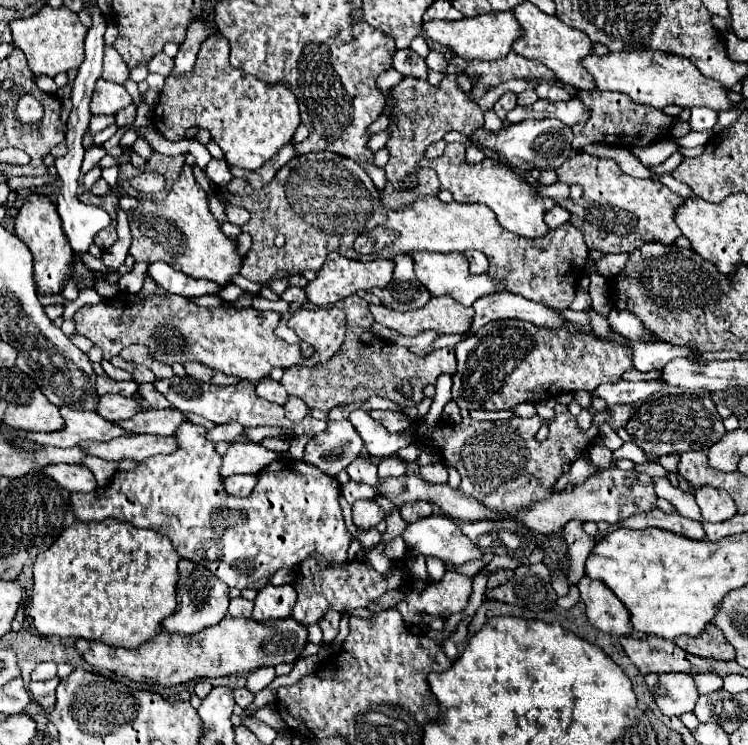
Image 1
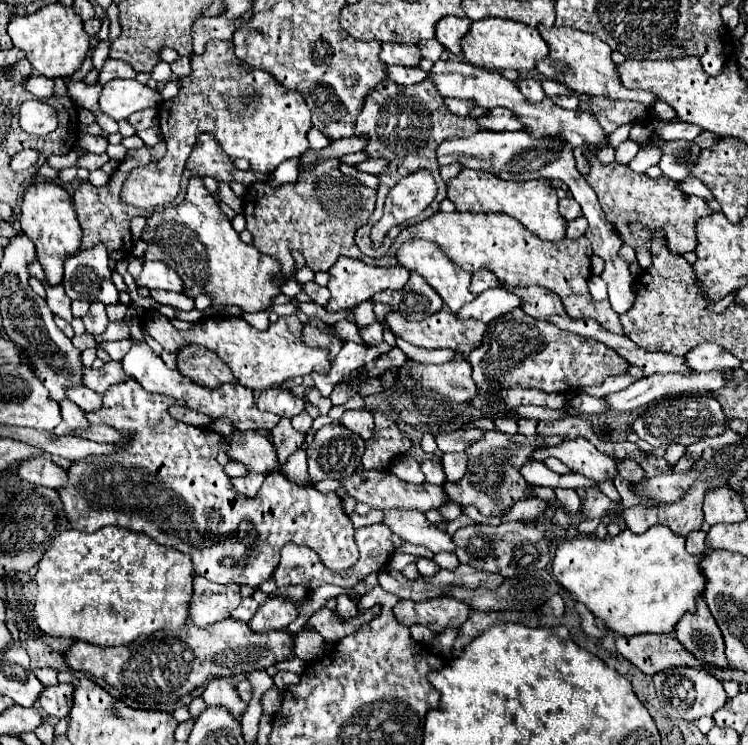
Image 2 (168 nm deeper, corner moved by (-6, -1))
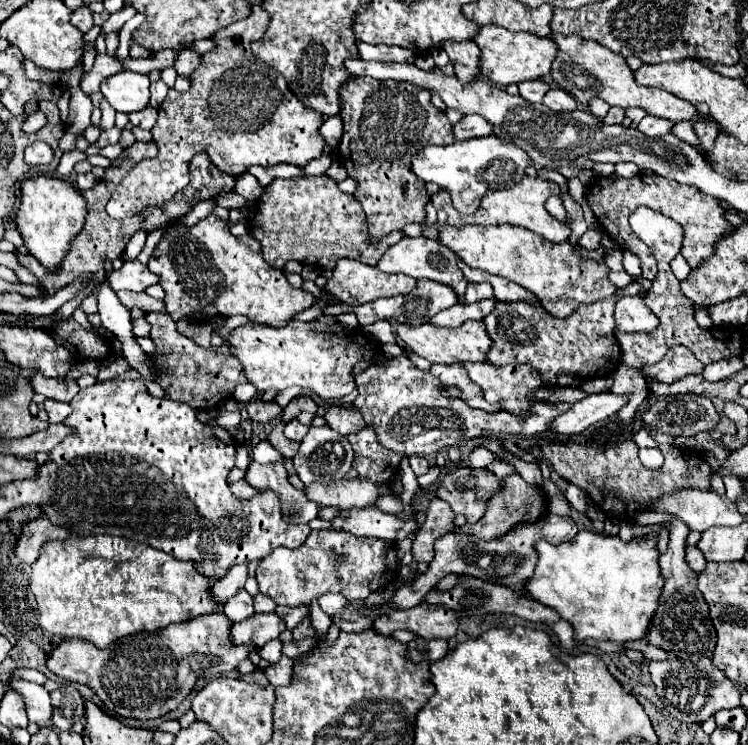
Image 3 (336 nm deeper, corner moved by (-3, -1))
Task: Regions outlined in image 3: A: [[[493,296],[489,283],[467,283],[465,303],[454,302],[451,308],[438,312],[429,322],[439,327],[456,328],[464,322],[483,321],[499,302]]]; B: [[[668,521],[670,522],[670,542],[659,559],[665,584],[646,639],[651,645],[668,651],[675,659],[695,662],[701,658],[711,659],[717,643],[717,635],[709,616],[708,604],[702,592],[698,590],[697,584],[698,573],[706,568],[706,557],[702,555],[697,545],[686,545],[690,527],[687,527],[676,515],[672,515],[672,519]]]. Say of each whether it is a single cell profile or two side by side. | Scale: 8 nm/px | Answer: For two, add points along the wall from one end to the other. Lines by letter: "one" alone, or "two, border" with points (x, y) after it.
A: two, border (492, 298), (483, 298), (471, 303), (465, 303)
B: two, border (687, 546), (684, 551), (685, 561), (697, 573)

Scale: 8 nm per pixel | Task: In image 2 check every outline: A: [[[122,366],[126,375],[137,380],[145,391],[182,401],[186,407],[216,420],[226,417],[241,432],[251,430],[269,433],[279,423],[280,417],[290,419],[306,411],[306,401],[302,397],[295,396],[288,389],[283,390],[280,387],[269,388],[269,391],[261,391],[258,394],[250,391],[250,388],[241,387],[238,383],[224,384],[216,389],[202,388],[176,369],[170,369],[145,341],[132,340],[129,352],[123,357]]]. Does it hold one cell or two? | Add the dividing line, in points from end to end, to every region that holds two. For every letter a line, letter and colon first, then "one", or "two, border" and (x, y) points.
A: two, border (256, 394), (255, 405), (258, 409), (280, 416)

